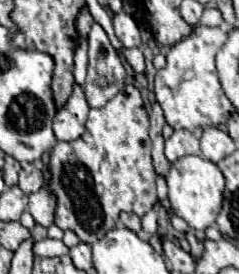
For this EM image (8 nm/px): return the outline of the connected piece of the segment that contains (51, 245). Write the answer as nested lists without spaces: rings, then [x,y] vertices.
[[[47,237],[43,241],[37,241],[33,251],[35,251],[35,255],[41,255],[41,257],[59,257],[59,255],[67,255],[69,247],[63,241],[55,241],[55,239]]]

